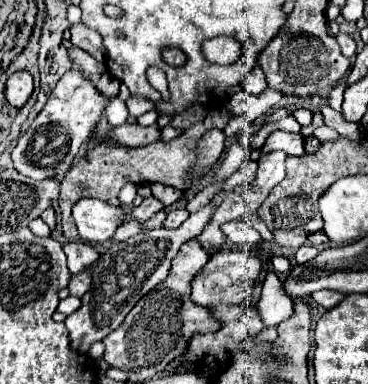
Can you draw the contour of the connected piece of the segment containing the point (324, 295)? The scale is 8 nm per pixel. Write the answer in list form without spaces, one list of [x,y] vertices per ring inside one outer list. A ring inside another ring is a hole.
[[[319,290],[319,292],[313,292],[311,298],[313,298],[319,306],[323,306],[325,310],[331,310],[331,308],[337,306],[345,296],[337,294],[337,292],[333,292],[333,290]]]

